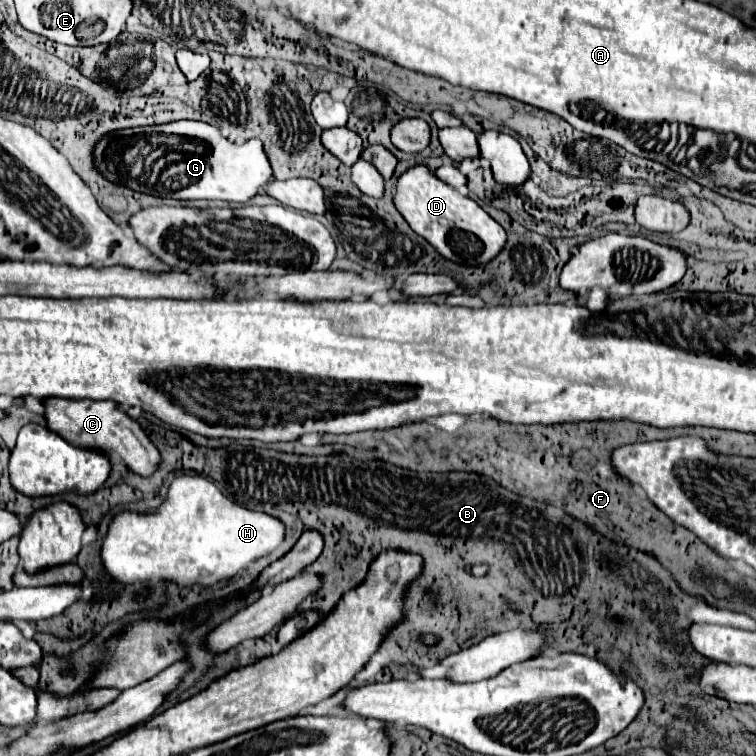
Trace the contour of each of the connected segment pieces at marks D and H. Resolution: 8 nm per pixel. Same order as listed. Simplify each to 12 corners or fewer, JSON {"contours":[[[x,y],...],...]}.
{"contours":[[[424,164],[394,206],[444,258],[484,264],[504,228]],[[178,472],[158,512],[118,514],[120,584],[214,584],[276,550],[284,524]]]}

